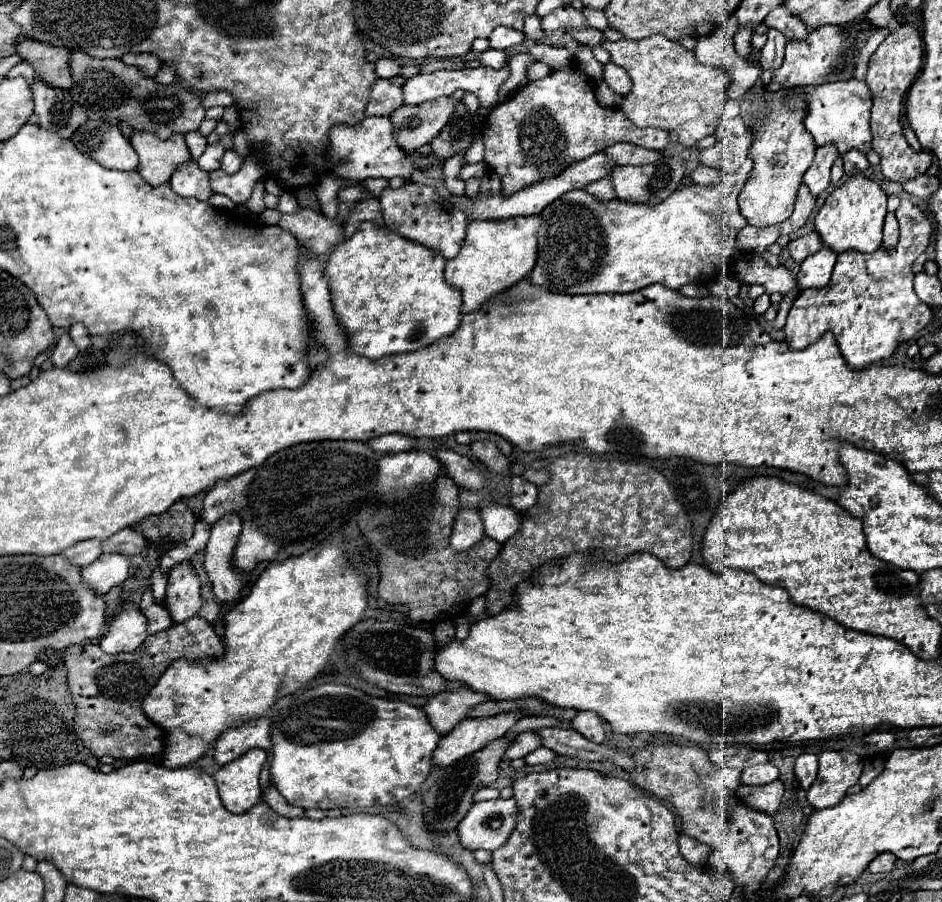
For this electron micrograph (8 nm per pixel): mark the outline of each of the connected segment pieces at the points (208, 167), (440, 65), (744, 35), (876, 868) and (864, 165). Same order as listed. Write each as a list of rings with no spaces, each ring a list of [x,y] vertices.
[[[216,141],[216,143],[210,143],[210,145],[206,145],[206,149],[204,149],[204,153],[202,153],[202,157],[198,159],[198,165],[204,169],[204,171],[216,171],[216,169],[220,169],[220,161],[222,161],[222,155],[224,155],[224,145],[220,143],[220,141]]]
[[[430,61],[420,65],[420,72],[418,74],[430,74],[436,69],[462,69],[464,63],[462,61]]]
[[[740,27],[734,35],[734,49],[742,59],[750,57],[750,39],[752,39],[752,31],[748,27]]]
[[[880,853],[880,855],[876,855],[876,859],[870,861],[868,871],[870,873],[888,873],[894,867],[894,861],[896,861],[894,853]]]
[[[856,149],[844,153],[842,159],[844,159],[844,173],[846,173],[846,175],[864,173],[864,171],[868,169],[868,165],[870,165],[868,159],[866,159],[866,155],[860,153],[860,151],[856,151]]]

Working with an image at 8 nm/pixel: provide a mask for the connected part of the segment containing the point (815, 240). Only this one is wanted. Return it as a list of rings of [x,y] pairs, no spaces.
[[[812,231],[812,233],[808,233],[808,235],[802,235],[802,237],[798,237],[798,239],[792,239],[792,241],[788,243],[790,257],[792,257],[796,263],[802,263],[808,255],[820,251],[822,247],[824,247],[824,243],[822,243],[822,239],[818,237],[816,231]]]

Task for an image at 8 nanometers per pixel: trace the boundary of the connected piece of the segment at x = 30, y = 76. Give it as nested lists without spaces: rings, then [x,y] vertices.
[[[22,61],[18,65],[14,66],[9,71],[9,78],[15,78],[18,76],[18,74],[23,74],[30,85],[34,82],[35,71],[32,65],[30,65],[28,62]]]

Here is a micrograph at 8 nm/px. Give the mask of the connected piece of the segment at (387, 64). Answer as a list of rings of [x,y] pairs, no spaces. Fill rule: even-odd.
[[[380,59],[380,61],[376,61],[374,69],[376,69],[376,75],[382,77],[382,79],[388,79],[388,77],[394,77],[394,75],[400,73],[400,65],[396,61],[392,61],[392,59]]]

